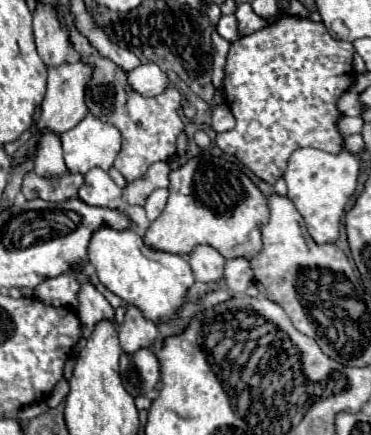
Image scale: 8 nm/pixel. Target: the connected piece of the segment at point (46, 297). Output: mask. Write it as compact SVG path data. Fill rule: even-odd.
M60 274L54 278L46 278L34 288L34 298L50 304L50 306L76 306L78 282L72 274Z

